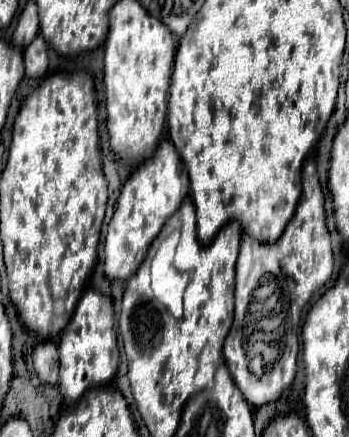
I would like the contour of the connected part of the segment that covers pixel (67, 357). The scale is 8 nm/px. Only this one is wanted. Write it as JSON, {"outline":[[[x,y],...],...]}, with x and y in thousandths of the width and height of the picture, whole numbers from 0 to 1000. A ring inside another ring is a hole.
{"outline":[[[258,661],[223,689],[218,716],[172,771],[172,899],[195,927],[218,927],[223,913],[269,881],[309,876],[344,831],[344,799],[327,757],[327,703],[321,684]]]}

